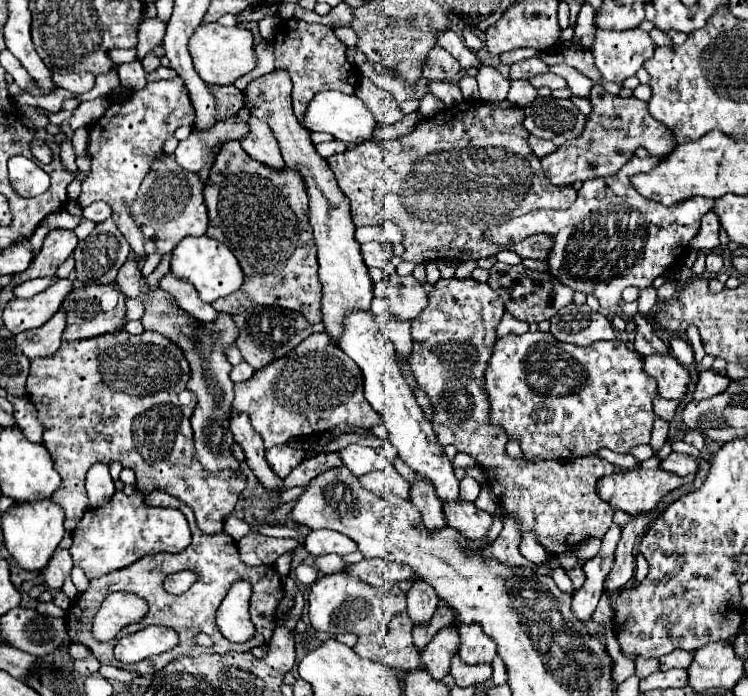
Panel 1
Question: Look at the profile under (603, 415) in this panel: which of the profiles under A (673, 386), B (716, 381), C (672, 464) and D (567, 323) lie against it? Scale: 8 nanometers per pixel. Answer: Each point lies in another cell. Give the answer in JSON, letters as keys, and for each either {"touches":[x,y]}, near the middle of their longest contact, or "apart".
{"A":{"touches":[650,376]},"B":"apart","C":"apart","D":{"touches":[578,345]}}

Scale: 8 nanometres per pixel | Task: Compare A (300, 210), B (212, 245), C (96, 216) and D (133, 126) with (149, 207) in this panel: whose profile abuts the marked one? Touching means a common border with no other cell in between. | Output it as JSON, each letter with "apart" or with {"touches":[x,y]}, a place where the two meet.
{"A":{"touches":[205,207]},"B":{"touches":[183,238]},"C":"apart","D":{"touches":[135,198]}}

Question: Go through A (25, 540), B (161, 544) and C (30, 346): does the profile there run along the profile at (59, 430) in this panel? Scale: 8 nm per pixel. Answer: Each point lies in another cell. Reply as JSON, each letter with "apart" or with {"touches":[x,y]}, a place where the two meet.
{"A":{"touches":[63,509]},"B":{"touches":[80,519]},"C":{"touches":[47,356]}}

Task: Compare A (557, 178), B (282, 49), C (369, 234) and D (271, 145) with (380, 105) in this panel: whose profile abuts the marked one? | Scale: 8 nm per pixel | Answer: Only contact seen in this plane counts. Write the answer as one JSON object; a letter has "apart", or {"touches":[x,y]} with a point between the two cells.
{"A":"apart","B":{"touches":[357,84]},"C":"apart","D":"apart"}

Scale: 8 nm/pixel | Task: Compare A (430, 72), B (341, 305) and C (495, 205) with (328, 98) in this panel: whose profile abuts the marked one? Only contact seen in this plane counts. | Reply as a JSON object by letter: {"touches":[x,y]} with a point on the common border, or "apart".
{"A":"apart","B":{"touches":[304,128]},"C":{"touches":[359,143]}}

